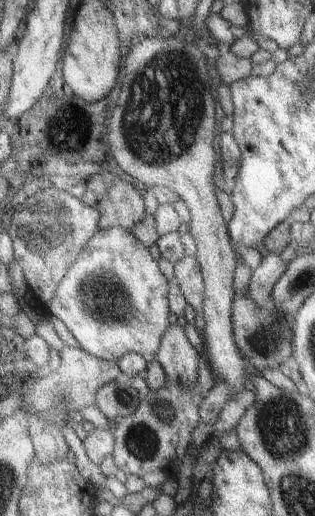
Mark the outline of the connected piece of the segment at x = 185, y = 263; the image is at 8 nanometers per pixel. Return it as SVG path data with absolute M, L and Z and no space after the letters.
M184 255L173 263L175 282L186 304L199 311L203 297L202 277L194 255Z

